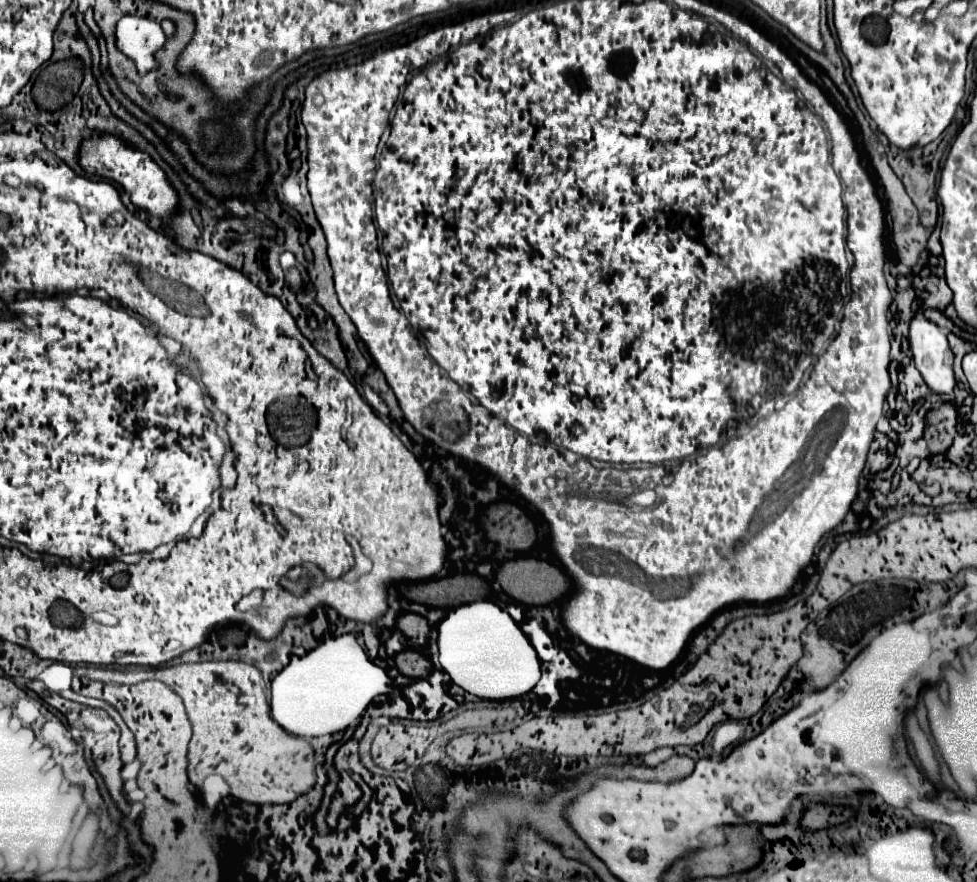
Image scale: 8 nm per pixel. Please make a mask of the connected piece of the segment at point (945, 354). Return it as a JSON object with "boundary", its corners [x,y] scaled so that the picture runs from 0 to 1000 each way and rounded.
{"boundary":[[[937,357],[930,373],[934,412],[955,446],[975,446],[975,400],[969,382],[945,357]]]}

